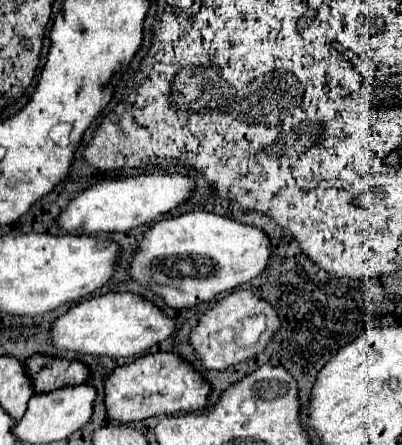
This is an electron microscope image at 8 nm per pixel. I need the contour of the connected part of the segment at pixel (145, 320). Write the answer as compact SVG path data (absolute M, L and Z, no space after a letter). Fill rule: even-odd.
M108 292L84 300L60 316L52 330L50 340L58 348L78 352L78 354L96 354L96 356L138 356L144 350L168 340L178 328L176 318L168 316L164 310L154 306L132 292Z

